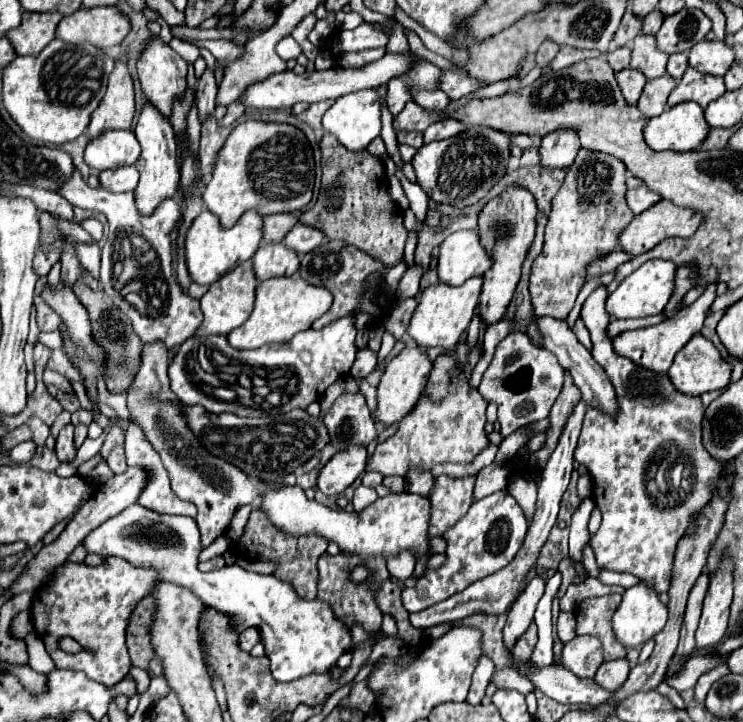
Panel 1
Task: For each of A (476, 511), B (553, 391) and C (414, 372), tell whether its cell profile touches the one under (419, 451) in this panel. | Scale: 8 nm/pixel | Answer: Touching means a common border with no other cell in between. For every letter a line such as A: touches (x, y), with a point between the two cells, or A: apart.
A: apart
B: touches (482, 396)
C: touches (421, 394)

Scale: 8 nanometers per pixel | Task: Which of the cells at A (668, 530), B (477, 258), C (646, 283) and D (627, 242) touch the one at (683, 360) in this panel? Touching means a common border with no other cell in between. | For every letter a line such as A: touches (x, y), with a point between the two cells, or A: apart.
A: touches (677, 389)
B: apart
C: apart
D: apart

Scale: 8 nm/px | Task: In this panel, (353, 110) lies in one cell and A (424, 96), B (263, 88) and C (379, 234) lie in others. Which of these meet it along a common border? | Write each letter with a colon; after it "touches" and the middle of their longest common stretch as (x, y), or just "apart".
A: apart
B: touches (354, 91)
C: touches (342, 144)

